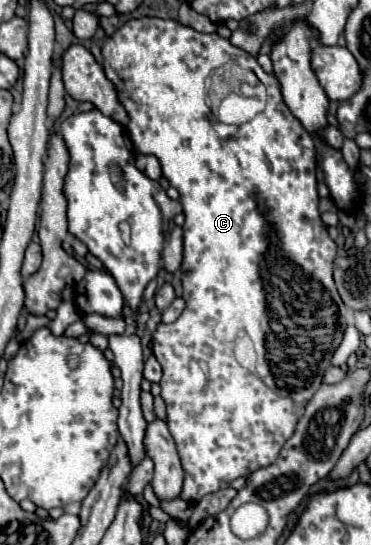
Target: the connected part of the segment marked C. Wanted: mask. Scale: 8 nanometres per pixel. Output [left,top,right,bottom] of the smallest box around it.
[102,17,348,503]

